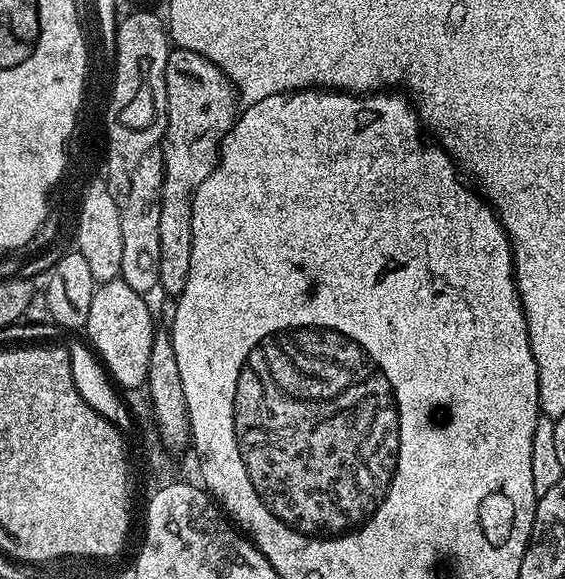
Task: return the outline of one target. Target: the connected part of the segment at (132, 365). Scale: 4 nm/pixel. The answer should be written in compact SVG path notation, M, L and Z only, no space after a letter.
M122 278L110 280L96 287L93 294L93 303L89 305L89 318L85 329L86 339L92 349L102 361L108 375L120 389L139 388L142 389L147 382L149 374L149 356L153 349L153 340L157 331L155 320L151 317L151 308L146 304L144 293L133 290Z

